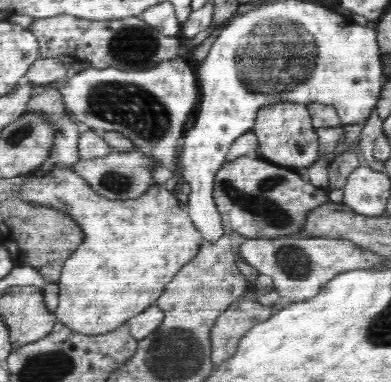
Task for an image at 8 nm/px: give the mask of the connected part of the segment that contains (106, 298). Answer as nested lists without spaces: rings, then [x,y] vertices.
[[[59,89],[44,90],[42,94],[32,95],[27,102],[26,112],[37,113],[42,120],[53,125],[53,149],[39,167],[26,174],[25,181],[17,190],[17,196],[24,202],[48,206],[71,216],[83,230],[84,242],[64,262],[58,282],[59,304],[54,313],[56,321],[73,331],[94,336],[113,331],[155,305],[165,286],[199,254],[200,235],[185,205],[178,201],[173,191],[150,188],[142,197],[111,201],[96,193],[86,179],[76,174],[74,166],[80,160],[78,138],[81,133],[77,124],[68,118],[64,104],[63,94]]]

